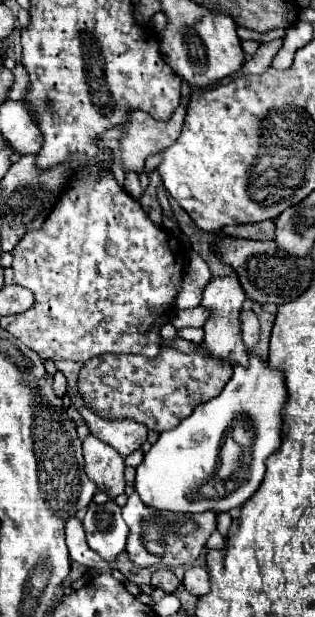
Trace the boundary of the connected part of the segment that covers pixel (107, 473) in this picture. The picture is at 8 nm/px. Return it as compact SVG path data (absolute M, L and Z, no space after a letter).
M91 433L83 441L83 455L85 455L85 473L93 483L97 483L99 491L107 493L109 499L121 495L125 489L123 457L113 447L99 441Z

